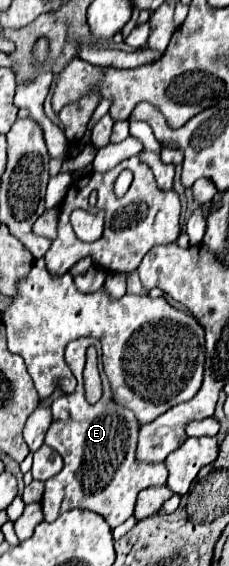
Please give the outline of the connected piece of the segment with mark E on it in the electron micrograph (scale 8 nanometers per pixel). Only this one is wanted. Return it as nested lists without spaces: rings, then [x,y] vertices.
[[[80,337],[76,341],[70,341],[66,347],[66,361],[80,385],[74,393],[64,395],[52,403],[52,425],[46,433],[44,443],[62,455],[64,469],[46,481],[42,507],[44,521],[56,521],[64,511],[80,507],[104,515],[108,525],[114,529],[134,515],[136,497],[142,489],[166,485],[168,469],[162,463],[150,465],[134,461],[140,423],[136,421],[136,417],[132,417],[132,413],[128,413],[128,409],[120,405],[114,407],[110,385],[100,365],[102,353],[98,353],[98,369],[104,389],[102,399],[94,405],[86,401],[82,371],[86,363],[86,349],[90,345],[96,345],[96,349],[100,349],[100,341],[92,337]]]

